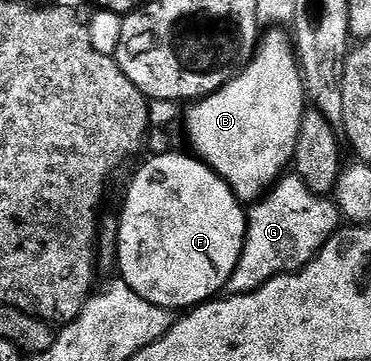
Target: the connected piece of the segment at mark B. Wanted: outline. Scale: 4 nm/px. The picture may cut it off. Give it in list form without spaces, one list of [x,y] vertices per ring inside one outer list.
[[[272,27],[272,29],[263,34],[261,36],[257,46],[256,52],[251,61],[248,62],[247,65],[244,66],[243,69],[240,70],[236,76],[231,77],[231,79],[222,86],[222,88],[216,92],[210,94],[208,97],[202,97],[199,101],[195,102],[191,106],[192,109],[187,110],[186,113],[186,121],[188,117],[188,141],[192,144],[191,152],[195,154],[195,156],[199,157],[204,164],[209,165],[215,173],[223,177],[224,182],[228,185],[231,185],[232,190],[236,192],[236,196],[240,198],[241,202],[244,203],[255,203],[260,200],[261,197],[264,196],[265,193],[268,192],[270,186],[285,172],[284,169],[293,164],[295,155],[296,155],[296,140],[298,139],[298,131],[302,127],[302,119],[304,118],[306,112],[306,90],[304,87],[304,74],[300,72],[300,63],[296,56],[296,51],[294,48],[294,41],[291,36],[288,37],[283,33],[283,28],[280,27]]]

